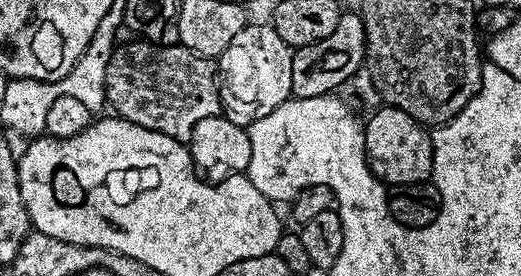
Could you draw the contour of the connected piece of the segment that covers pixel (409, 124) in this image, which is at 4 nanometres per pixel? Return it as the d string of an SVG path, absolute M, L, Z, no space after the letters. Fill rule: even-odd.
M381 105L371 115L372 120L363 128L364 151L372 174L385 185L425 182L434 171L434 143L429 132L410 113L402 113L397 107Z

